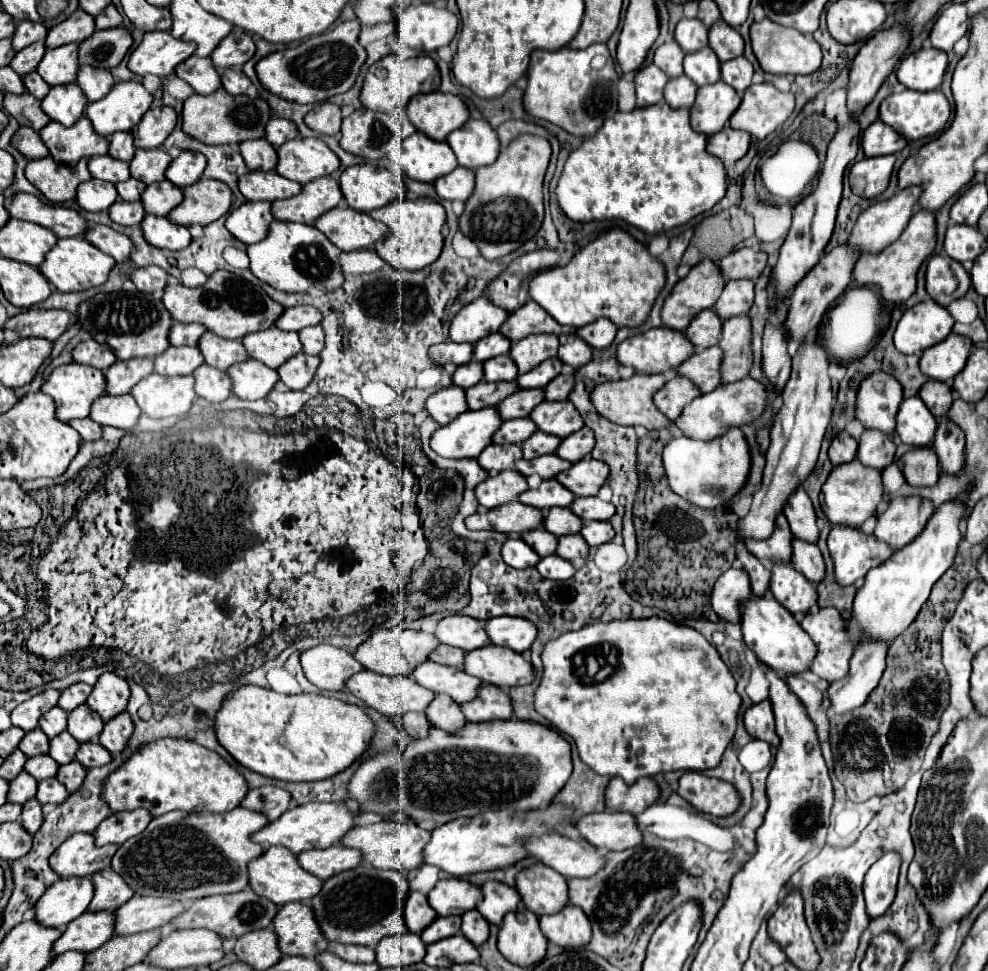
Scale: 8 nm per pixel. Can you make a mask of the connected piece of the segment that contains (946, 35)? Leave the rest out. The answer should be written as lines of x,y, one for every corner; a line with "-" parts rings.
963,3
947,5
931,29
929,39
931,39
933,47
941,49
941,51
951,51
955,41
967,33
969,23
971,21
969,21
969,15
967,15
967,9

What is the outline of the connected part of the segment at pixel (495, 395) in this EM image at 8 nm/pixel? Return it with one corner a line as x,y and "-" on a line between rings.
479,381
477,385
473,385
471,389
465,391
467,407
473,409
473,411
475,409
485,409
485,407
495,407
499,401
503,401
515,389
517,389
517,383
515,381
507,381
507,383

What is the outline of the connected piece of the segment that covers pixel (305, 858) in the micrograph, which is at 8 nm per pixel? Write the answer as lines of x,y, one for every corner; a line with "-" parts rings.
333,845
327,849
303,851
297,855
297,861
305,871
313,873
321,881
327,881
335,873
357,867
361,863
361,853
355,849
341,847
341,845

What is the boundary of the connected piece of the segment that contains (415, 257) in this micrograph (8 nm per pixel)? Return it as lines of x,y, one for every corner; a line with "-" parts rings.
429,197
413,199
413,201
403,199
403,201
395,201
387,207
375,209
369,215
389,227
389,235
375,243
375,251
391,267
415,271
415,269
431,265
441,255
441,249
443,249
441,229
445,223
445,209
441,207
441,203
437,203

